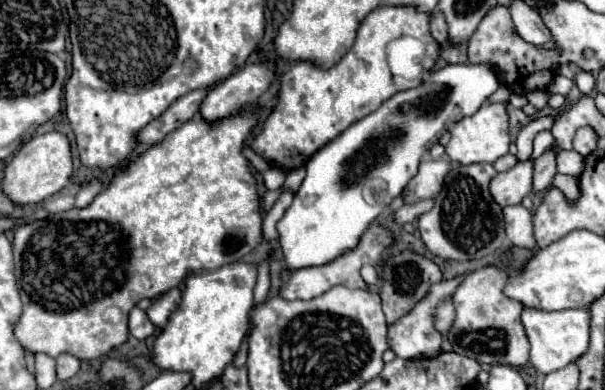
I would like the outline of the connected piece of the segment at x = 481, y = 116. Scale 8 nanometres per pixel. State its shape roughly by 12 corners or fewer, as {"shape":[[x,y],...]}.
{"shape":[[485,103],[451,127],[445,153],[461,165],[509,151],[509,103]]}

